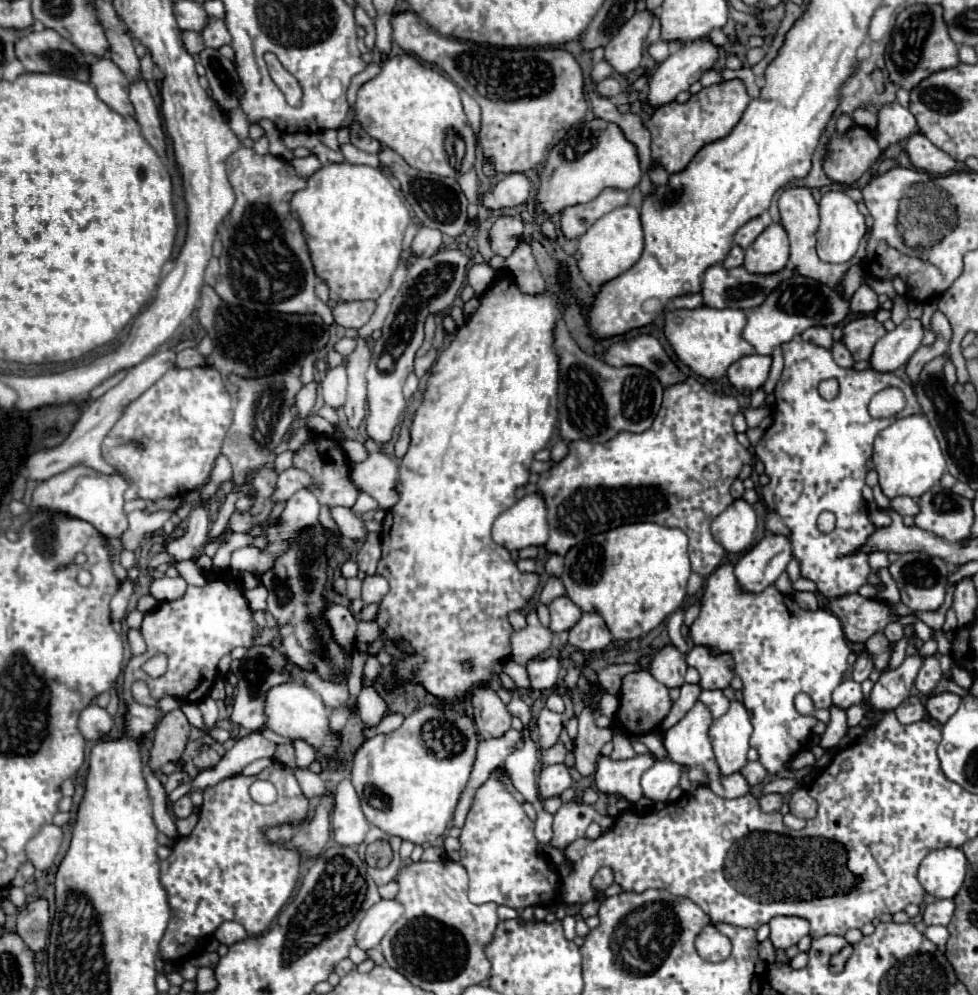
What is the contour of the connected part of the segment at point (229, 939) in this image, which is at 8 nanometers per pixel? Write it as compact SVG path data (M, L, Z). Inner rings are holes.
M224 922L212 936L222 944L232 946L234 942L240 942L242 938L248 938L248 932L238 922Z

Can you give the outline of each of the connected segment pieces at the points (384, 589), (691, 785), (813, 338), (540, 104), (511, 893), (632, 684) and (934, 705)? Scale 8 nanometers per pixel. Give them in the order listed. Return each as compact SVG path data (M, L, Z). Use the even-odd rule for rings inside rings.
M366 576L362 582L362 600L364 604L380 602L388 594L388 582L382 576Z
M696 702L692 706L692 710L688 710L688 714L676 726L666 730L666 734L664 734L664 748L668 752L668 760L686 768L680 776L680 784L678 784L680 790L694 792L698 786L708 786L712 792L716 792L722 798L738 798L742 794L748 794L750 786L746 786L746 780L742 778L742 774L736 772L736 774L724 776L718 770L718 764L714 760L714 752L712 752L712 746L708 740L710 722L712 722L712 716L710 716L708 708L700 702Z
M812 326L812 328L804 330L804 332L802 332L802 338L806 338L808 342L814 342L814 344L818 344L818 346L826 346L826 348L832 346L832 334L830 334L830 330L824 328L824 326Z
M400 12L390 18L392 24L392 42L396 42L406 54L418 56L422 62L428 62L440 68L460 90L468 92L482 108L482 128L480 128L480 144L484 152L484 160L494 166L498 174L526 172L538 166L548 152L548 146L554 134L562 128L570 128L580 122L586 114L584 100L584 78L578 62L566 50L556 48L498 48L498 46L482 46L474 42L446 38L426 24L420 24L414 12Z
M504 768L492 772L486 784L476 792L474 806L468 812L460 834L460 862L470 876L468 898L474 904L496 902L512 908L526 906L554 906L562 886L560 874L536 850L534 824L526 816L520 802L516 802L506 788L496 780Z
M642 670L624 678L616 718L626 734L646 734L658 728L670 706L668 688L662 686L648 670Z
M940 694L940 696L934 696L926 702L926 710L928 710L928 716L938 720L940 724L946 724L948 718L958 710L958 704L960 704L960 696L956 694Z

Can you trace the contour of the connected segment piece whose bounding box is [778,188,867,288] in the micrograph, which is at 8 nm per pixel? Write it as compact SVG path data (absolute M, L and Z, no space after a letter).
M788 188L788 190L784 190L780 200L778 200L778 206L780 206L782 226L784 226L784 230L790 238L790 264L794 266L794 270L800 276L818 280L818 282L834 288L834 286L838 286L838 282L842 280L847 269L854 263L860 263L866 255L867 239L863 238L853 259L846 263L826 264L818 258L818 254L816 254L816 232L818 232L818 226L820 226L820 218L818 218L818 204L812 198L812 192L808 188Z

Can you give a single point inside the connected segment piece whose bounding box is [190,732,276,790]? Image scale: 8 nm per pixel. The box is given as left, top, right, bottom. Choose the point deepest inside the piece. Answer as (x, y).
(254, 746)

